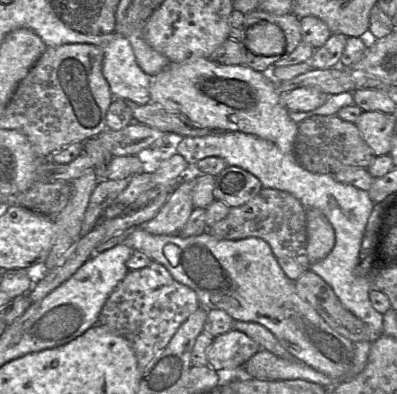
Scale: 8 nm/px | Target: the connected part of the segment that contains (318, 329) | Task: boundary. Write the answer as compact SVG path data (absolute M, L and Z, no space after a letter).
M141 227L132 230L124 242L133 250L143 252L151 261L163 265L179 283L192 289L206 310L225 311L234 320L254 322L264 326L292 354L313 369L332 378L347 375L354 367L353 342L332 329L316 310L297 293L294 281L280 268L270 246L259 238L218 240L207 232L198 236L153 235Z

